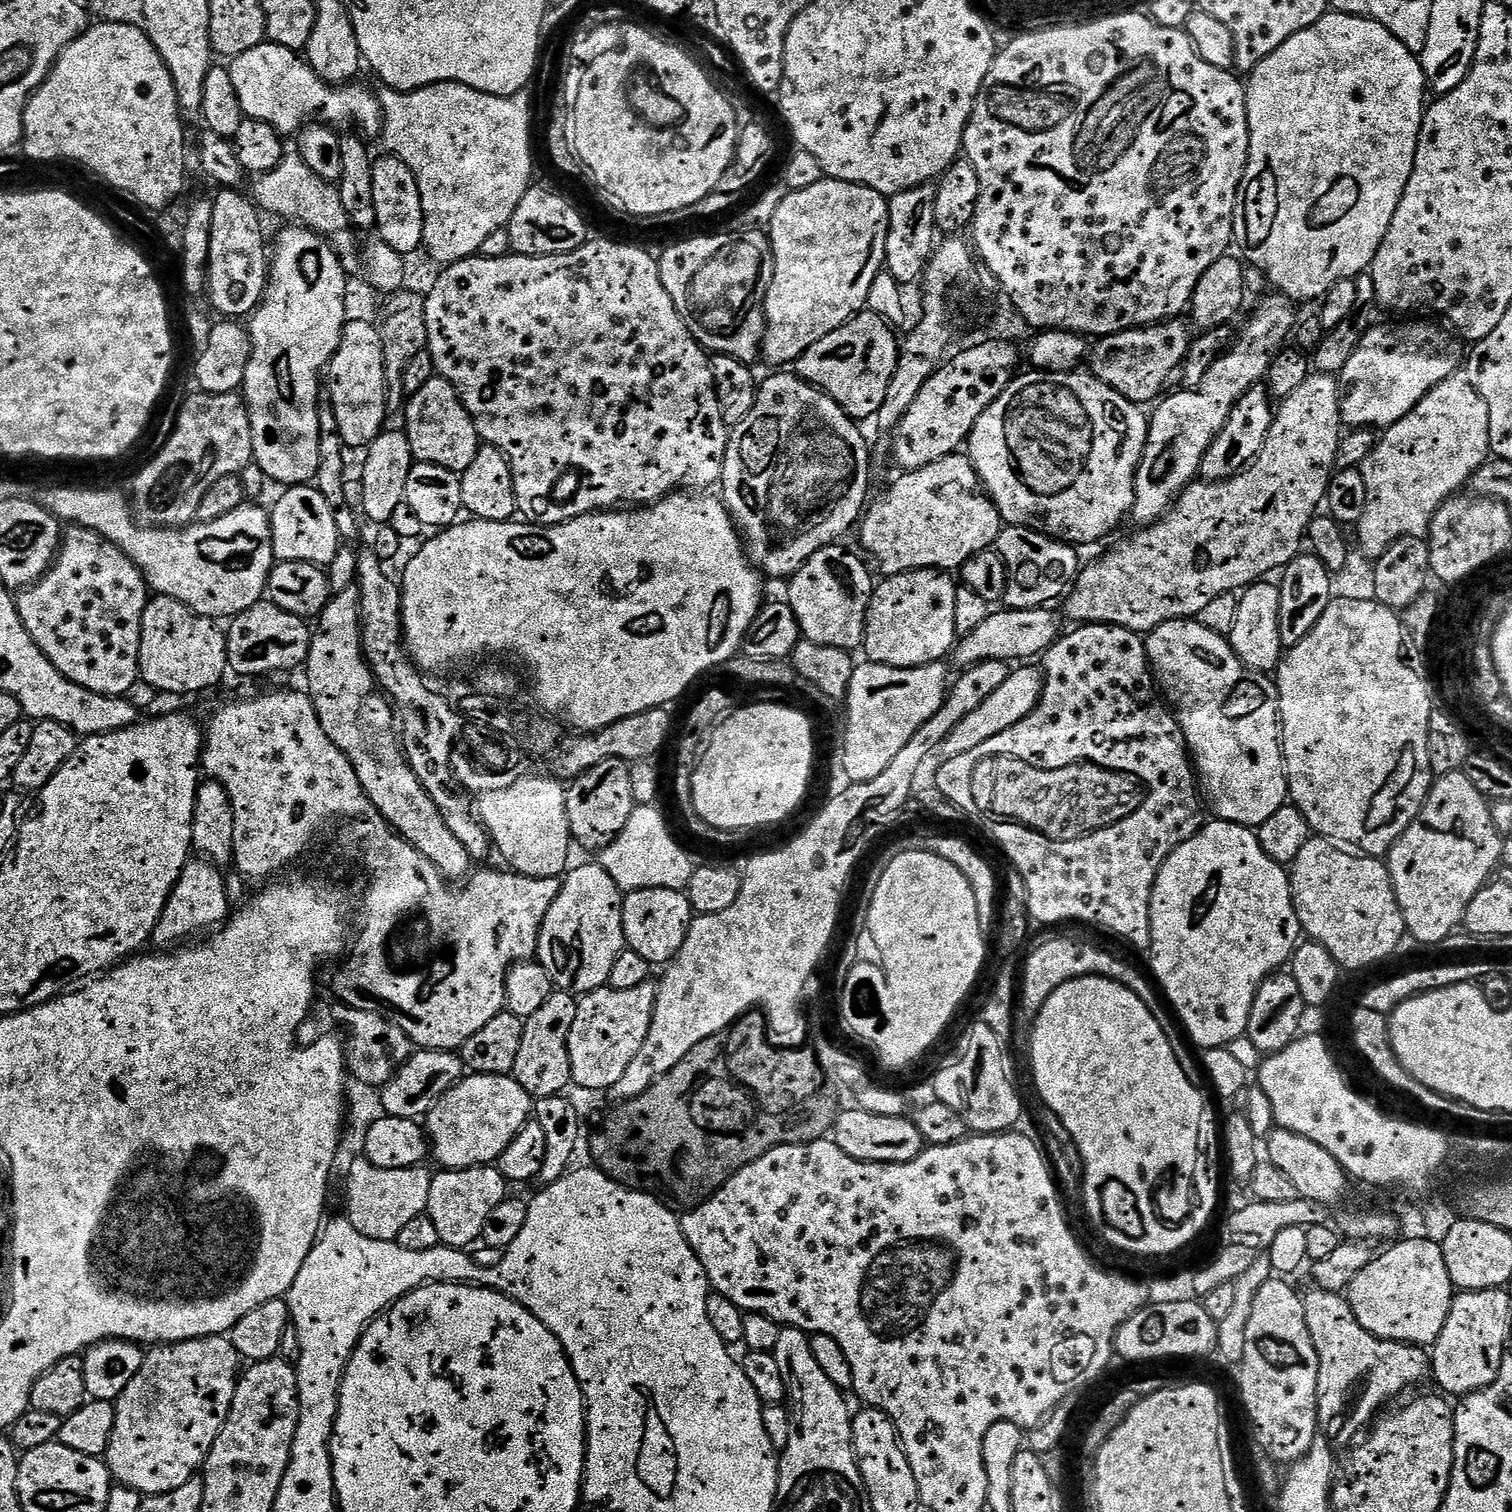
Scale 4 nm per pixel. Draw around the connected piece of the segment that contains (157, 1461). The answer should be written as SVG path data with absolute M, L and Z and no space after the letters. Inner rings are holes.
M224 1334L203 1336L201 1340L184 1340L181 1344L166 1344L153 1347L145 1355L142 1370L138 1370L138 1374L134 1374L134 1382L130 1382L130 1386L126 1386L126 1390L122 1390L122 1394L114 1402L116 1406L114 1434L110 1438L110 1446L106 1453L106 1463L109 1472L112 1474L113 1481L116 1484L125 1484L127 1488L138 1490L144 1496L157 1496L170 1490L178 1490L178 1486L186 1486L186 1482L193 1479L203 1469L204 1460L210 1454L210 1450L214 1446L214 1442L218 1438L226 1418L230 1414L230 1406L234 1402L236 1381L241 1368L242 1358L236 1352L231 1339Z

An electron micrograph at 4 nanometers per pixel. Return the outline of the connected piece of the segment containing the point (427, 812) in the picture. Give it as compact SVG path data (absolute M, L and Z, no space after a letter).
M353 586L335 593L329 599L328 605L320 611L314 624L312 641L306 661L308 668L308 685L306 691L312 700L314 710L322 722L322 730L338 750L346 754L350 766L354 766L354 774L358 774L358 782L362 782L362 790L366 798L382 814L382 818L391 826L393 832L398 833L410 846L414 846L438 869L444 879L449 882L460 882L473 871L474 861L471 854L454 836L446 821L439 813L430 794L426 792L417 774L411 769L410 762L404 753L401 733L398 731L398 716L394 711L387 695L378 691L376 678L366 658L360 637L360 589Z

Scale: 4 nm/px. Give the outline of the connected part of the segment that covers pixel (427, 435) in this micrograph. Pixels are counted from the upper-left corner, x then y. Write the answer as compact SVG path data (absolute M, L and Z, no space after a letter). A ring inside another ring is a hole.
M433 376L418 394L408 396L402 409L403 416L402 430L408 435L413 461L437 464L457 474L462 474L466 466L474 462L474 454L478 454L482 441L456 388L443 376Z

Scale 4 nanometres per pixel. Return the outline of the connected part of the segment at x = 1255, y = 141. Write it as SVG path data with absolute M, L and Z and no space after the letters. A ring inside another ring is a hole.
M1329 11L1314 26L1294 34L1274 54L1267 56L1257 68L1253 68L1246 80L1248 98L1248 165L1240 183L1240 193L1236 199L1236 209L1232 219L1232 234L1235 247L1244 251L1243 259L1253 264L1260 272L1268 275L1275 291L1287 296L1293 302L1299 300L1319 301L1338 282L1355 280L1357 276L1367 273L1376 257L1378 246L1386 238L1386 230L1390 230L1390 222L1394 218L1394 210L1398 210L1398 202L1402 202L1402 194L1406 190L1406 182L1410 182L1410 174L1414 170L1414 154L1420 141L1420 127L1424 121L1426 107L1426 81L1417 53L1411 52L1398 38L1376 21L1366 17L1351 16L1348 13Z

